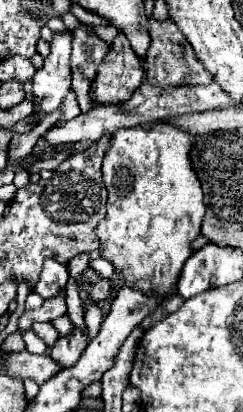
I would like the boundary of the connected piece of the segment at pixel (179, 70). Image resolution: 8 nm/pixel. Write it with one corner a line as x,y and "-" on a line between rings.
148,18
146,30
152,36
152,44
148,48
146,62
144,62
148,84
158,86
158,88
172,88
172,86
182,86
182,84
196,86
196,84
210,84
212,82
212,74
204,70
200,60
194,56
192,46
188,44
188,40
182,36
182,32
176,28
176,24
172,20
156,22
154,18

